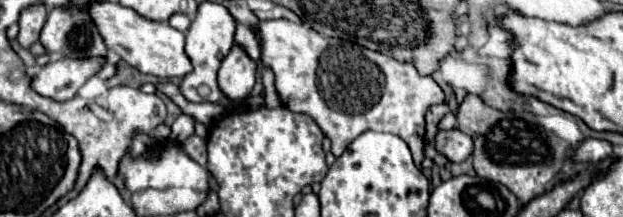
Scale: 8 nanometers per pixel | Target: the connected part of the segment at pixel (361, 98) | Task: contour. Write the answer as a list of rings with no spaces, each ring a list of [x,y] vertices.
[[[287,19],[259,21],[253,27],[261,43],[261,65],[269,67],[275,75],[275,89],[281,103],[295,113],[307,113],[321,127],[323,135],[331,141],[331,153],[339,157],[347,145],[365,131],[383,131],[399,135],[411,149],[413,161],[419,167],[425,149],[425,113],[431,105],[445,101],[443,89],[433,81],[433,77],[423,77],[409,63],[401,63],[389,55],[371,51],[349,41],[337,41],[333,37],[323,37],[303,23],[293,23]]]

